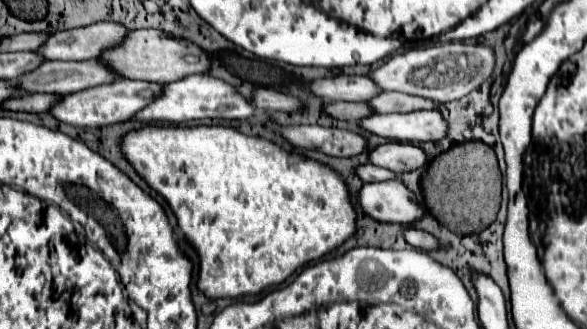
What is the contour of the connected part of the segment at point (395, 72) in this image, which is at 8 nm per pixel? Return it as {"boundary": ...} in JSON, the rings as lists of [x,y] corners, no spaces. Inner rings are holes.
{"boundary":[[[446,43],[424,49],[408,49],[406,53],[392,55],[382,67],[368,73],[380,91],[400,91],[414,97],[424,97],[438,105],[462,99],[470,91],[478,89],[494,67],[494,53],[482,45]]]}

